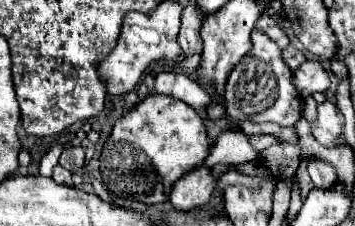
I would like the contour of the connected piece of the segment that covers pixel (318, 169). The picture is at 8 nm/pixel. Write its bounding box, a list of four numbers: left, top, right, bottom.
[307,158,337,188]

